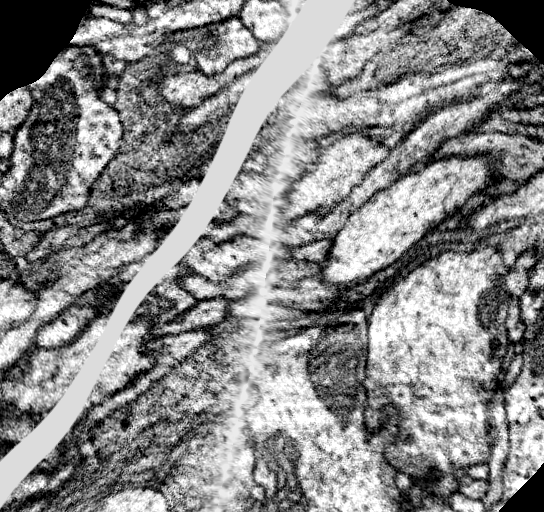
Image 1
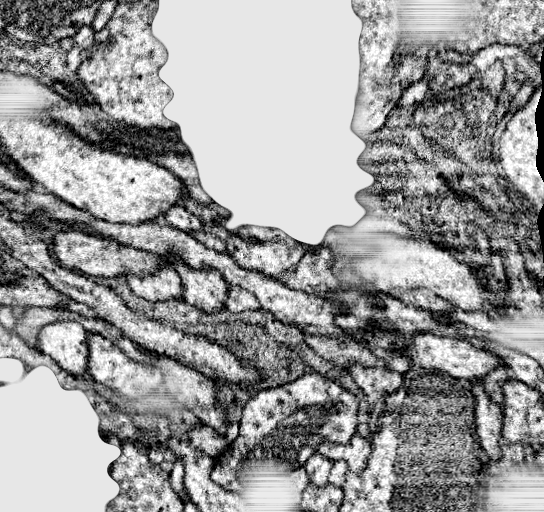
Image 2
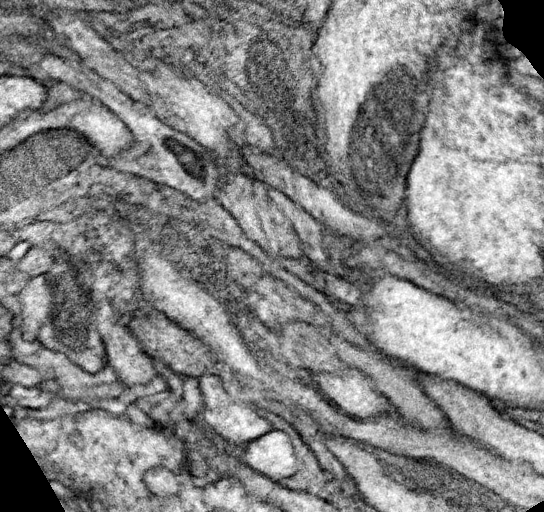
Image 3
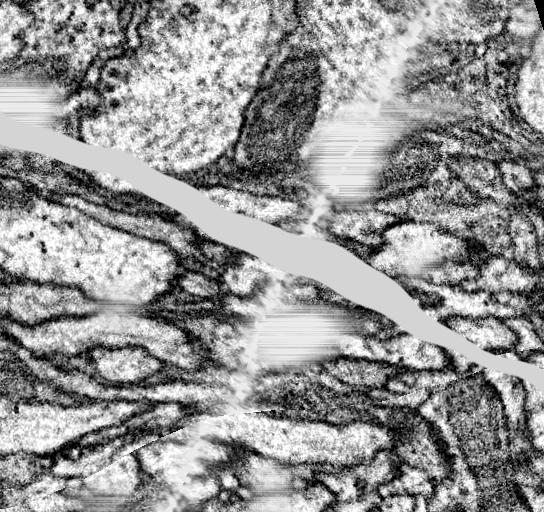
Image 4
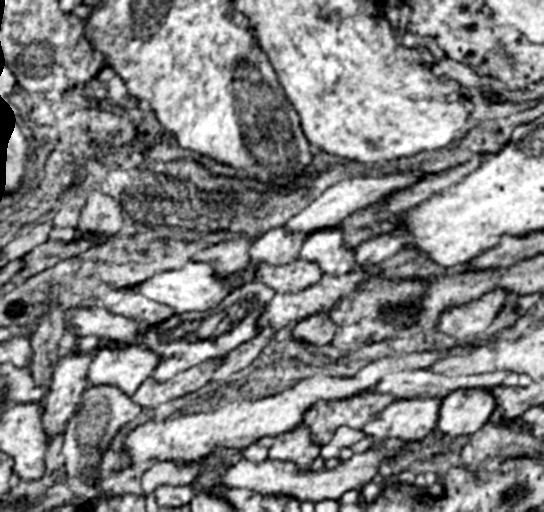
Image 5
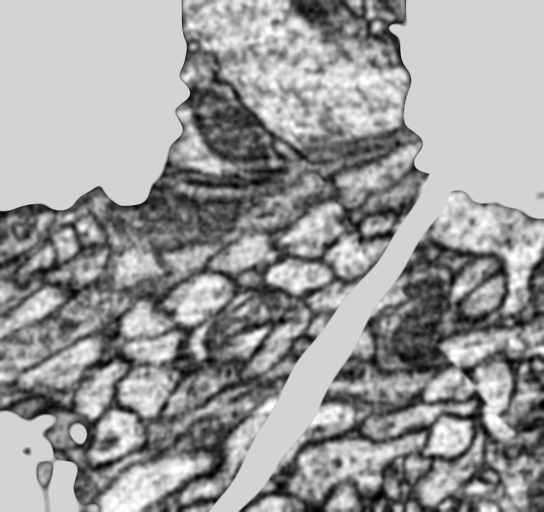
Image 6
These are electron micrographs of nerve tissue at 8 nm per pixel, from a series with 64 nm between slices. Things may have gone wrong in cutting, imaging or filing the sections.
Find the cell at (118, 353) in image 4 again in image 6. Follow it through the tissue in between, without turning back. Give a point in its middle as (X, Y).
(484, 300)

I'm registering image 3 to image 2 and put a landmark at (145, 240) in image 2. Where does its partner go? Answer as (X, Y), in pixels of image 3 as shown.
(334, 332)

